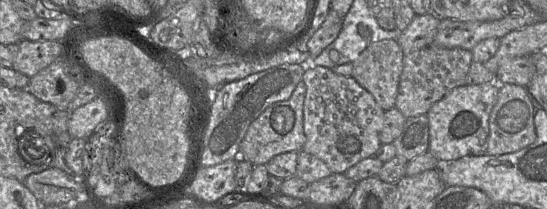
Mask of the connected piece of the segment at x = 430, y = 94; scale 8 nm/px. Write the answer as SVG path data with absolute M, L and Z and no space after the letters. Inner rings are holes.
M434 44L404 55L395 107L406 118L427 114L432 104L441 100L449 91L466 85L472 61L472 52L469 50L443 48Z

